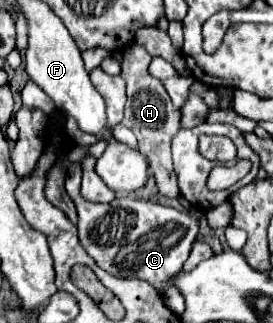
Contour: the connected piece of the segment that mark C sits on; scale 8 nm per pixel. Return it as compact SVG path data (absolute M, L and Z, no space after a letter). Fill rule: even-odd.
M70 167L66 191L78 211L78 239L84 251L108 273L116 277L136 277L148 281L156 291L164 291L182 271L190 247L198 235L198 209L182 213L174 207L132 197L116 197L110 203L90 203L80 195L80 167Z

